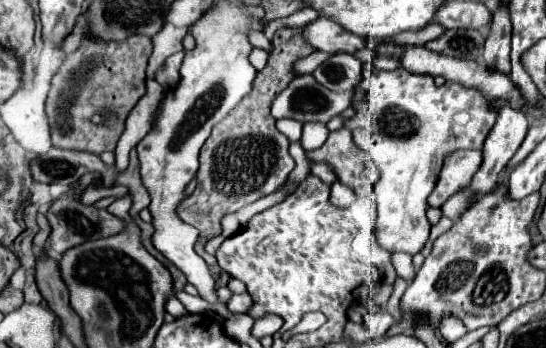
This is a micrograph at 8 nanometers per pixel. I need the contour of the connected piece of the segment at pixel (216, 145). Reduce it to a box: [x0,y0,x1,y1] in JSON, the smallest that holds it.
[178,28,314,236]

